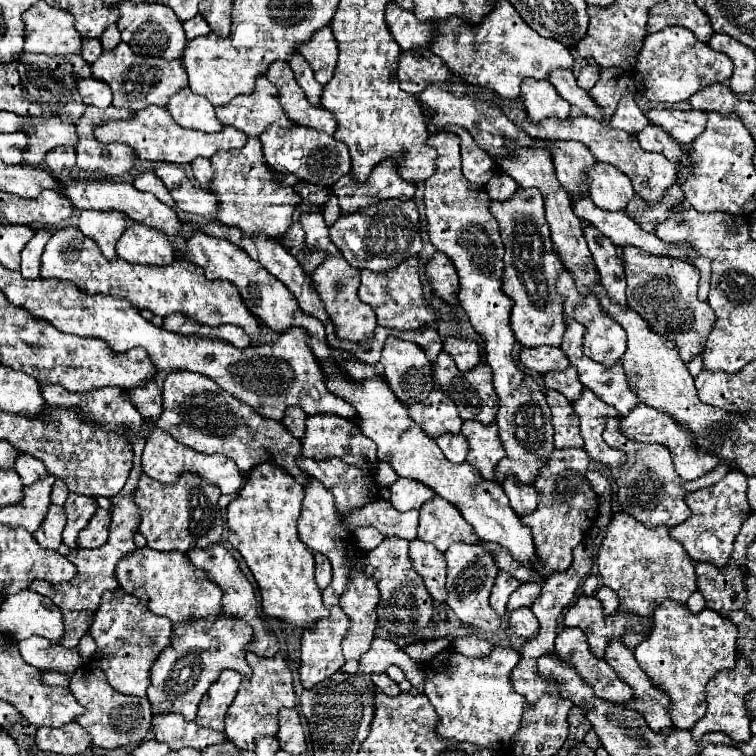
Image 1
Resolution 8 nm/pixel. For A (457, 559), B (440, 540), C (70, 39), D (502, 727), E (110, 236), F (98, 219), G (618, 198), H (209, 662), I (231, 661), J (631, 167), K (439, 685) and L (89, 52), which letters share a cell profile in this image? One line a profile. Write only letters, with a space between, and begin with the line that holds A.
A
B
C
D K
E F
G
H I
J
L

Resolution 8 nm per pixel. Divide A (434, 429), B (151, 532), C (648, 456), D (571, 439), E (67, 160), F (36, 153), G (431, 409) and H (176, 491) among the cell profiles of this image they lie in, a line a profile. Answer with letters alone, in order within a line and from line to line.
A G
B H
C
D
E
F

